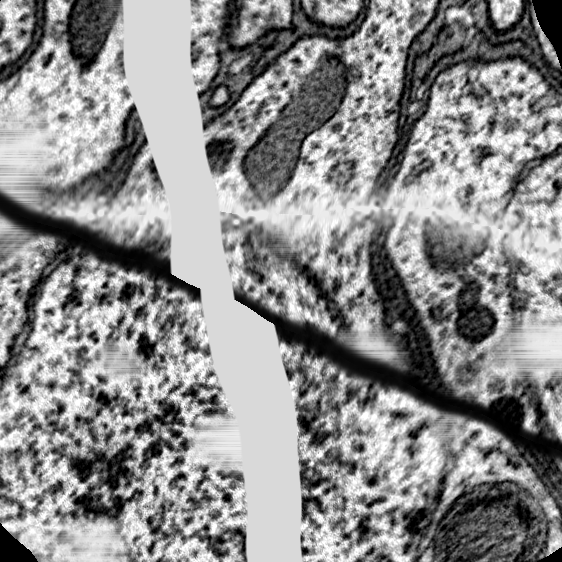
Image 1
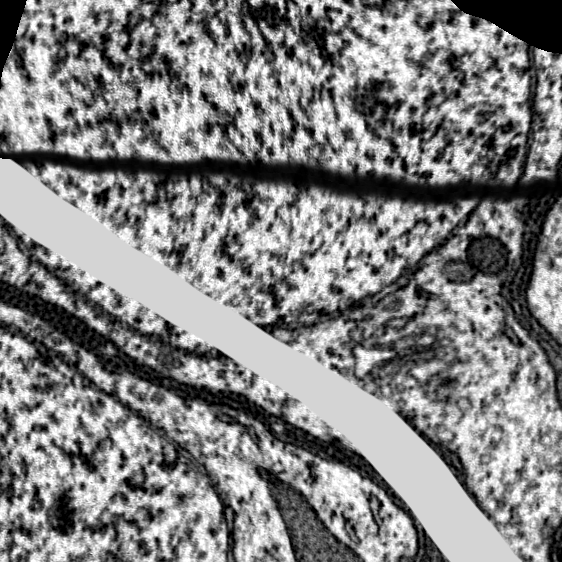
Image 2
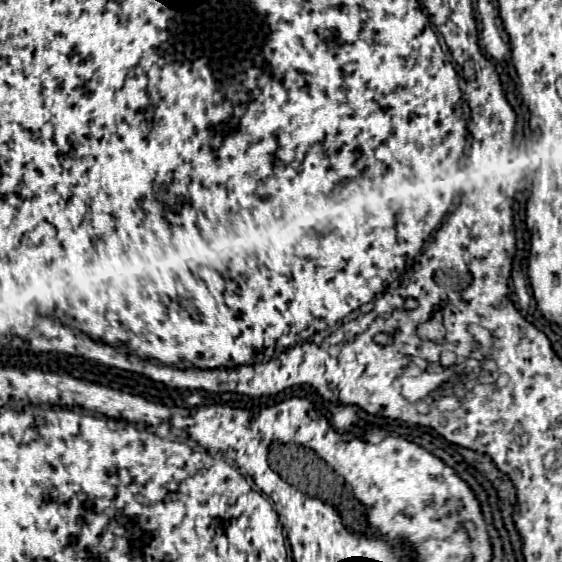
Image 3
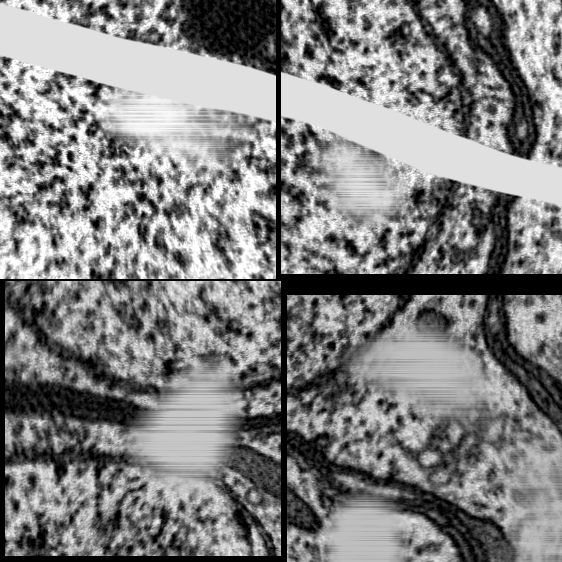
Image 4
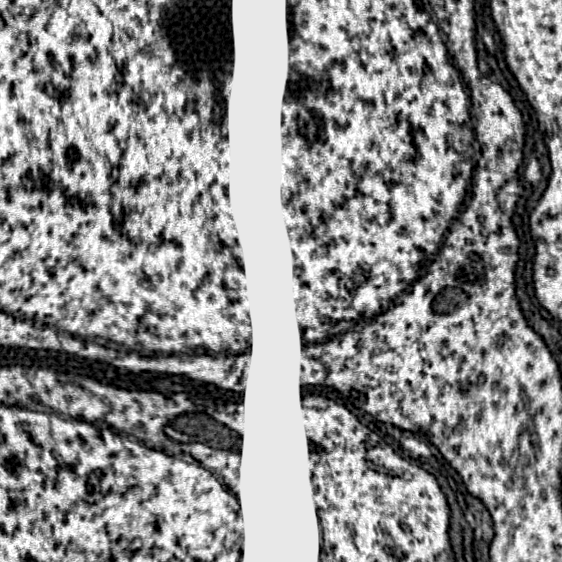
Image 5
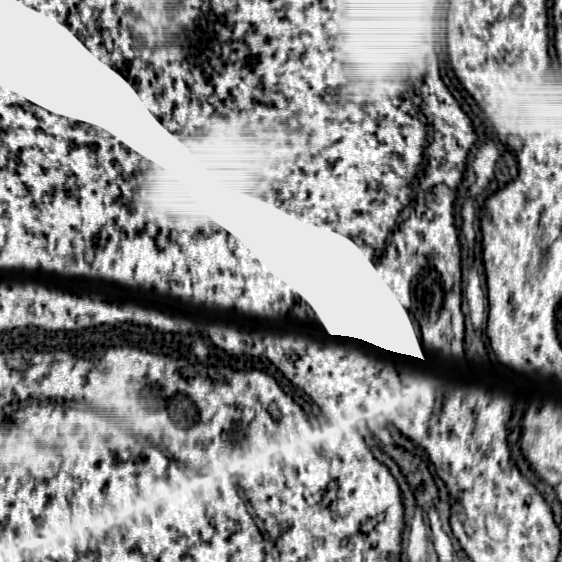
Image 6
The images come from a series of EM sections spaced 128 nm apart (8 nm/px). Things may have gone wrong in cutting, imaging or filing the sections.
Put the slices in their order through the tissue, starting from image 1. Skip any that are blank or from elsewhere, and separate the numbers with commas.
1, 6, 5, 4, 3, 2

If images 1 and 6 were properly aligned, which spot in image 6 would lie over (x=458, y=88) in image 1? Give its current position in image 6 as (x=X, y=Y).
(x=366, y=515)

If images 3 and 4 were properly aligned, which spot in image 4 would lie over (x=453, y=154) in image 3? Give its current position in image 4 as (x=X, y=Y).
(x=462, y=125)

